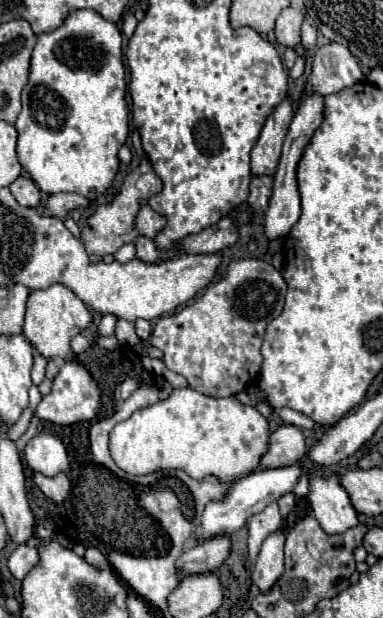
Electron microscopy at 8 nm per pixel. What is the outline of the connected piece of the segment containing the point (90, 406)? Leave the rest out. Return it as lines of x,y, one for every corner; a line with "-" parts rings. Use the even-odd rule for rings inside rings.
65,363
57,377
53,379
53,389
49,395
41,399
41,403
35,409
35,417
41,421
51,421
57,425
73,425
79,421
89,421
95,417
99,409
99,387
95,385
93,377
85,367
79,363

